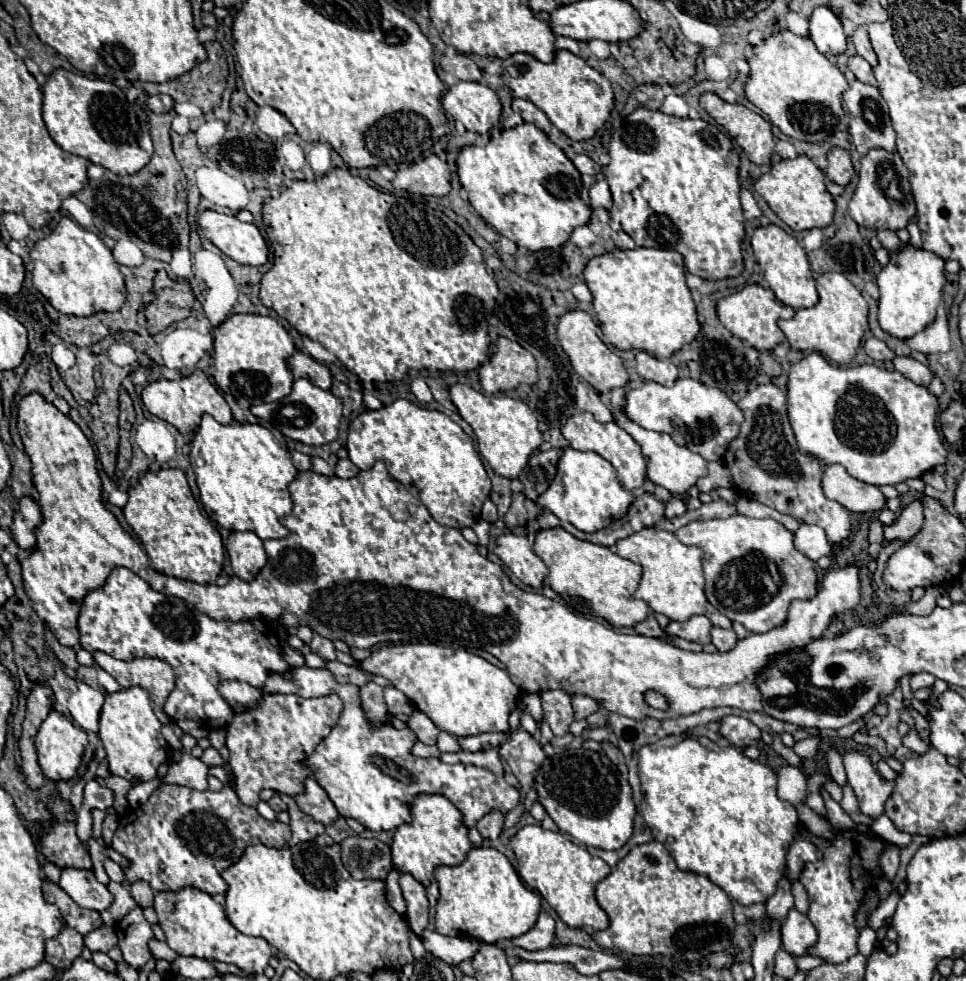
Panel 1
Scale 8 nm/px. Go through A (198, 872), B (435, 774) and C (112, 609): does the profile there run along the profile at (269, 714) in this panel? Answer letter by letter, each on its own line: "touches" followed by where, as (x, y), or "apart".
A: touches (241, 801)
B: touches (304, 697)
C: touches (230, 722)

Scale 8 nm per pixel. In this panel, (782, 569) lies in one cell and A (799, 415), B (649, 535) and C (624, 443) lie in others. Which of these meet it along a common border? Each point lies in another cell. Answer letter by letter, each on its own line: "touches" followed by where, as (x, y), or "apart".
A: apart
B: touches (702, 563)
C: apart

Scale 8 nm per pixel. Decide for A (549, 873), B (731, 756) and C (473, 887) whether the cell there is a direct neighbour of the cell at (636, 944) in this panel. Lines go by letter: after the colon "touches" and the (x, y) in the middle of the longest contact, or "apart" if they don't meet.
A: touches (601, 906)
B: touches (691, 871)
C: apart

